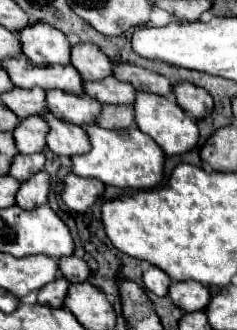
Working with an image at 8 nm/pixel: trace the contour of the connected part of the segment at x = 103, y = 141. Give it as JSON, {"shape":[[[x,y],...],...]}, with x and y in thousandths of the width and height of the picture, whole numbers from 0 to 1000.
{"shape":[[[363,379],[354,397],[380,415],[388,452],[371,464],[295,476],[304,524],[338,536],[397,536],[422,542],[439,561],[481,561],[506,573],[633,573],[684,548],[692,464],[650,421],[633,421],[574,385],[515,397],[447,397],[414,379]]]}

